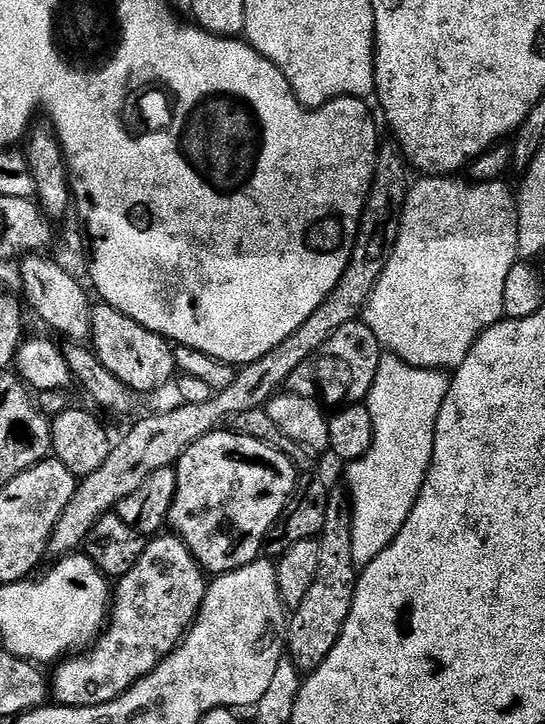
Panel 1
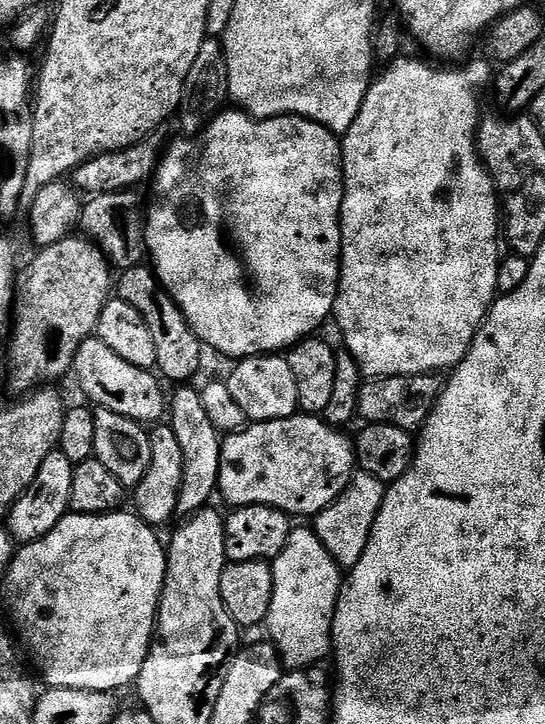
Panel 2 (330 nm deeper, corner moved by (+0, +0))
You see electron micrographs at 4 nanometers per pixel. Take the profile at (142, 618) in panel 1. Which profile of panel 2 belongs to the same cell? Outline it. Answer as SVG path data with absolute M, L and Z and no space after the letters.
M192 386L177 388L180 389L170 396L170 426L174 434L178 434L178 442L182 445L182 490L178 494L176 511L181 517L187 518L201 508L209 507L211 500L208 499L217 495L222 433L216 429L214 422L210 422L199 391L195 387L192 389Z

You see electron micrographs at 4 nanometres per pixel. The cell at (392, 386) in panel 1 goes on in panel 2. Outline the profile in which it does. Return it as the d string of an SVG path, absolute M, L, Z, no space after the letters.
M360 472L352 477L344 493L331 506L314 518L316 536L326 546L326 550L330 550L330 554L341 569L351 570L358 562L358 558L362 558L370 542L372 527L380 513L385 491L386 485L381 480Z

